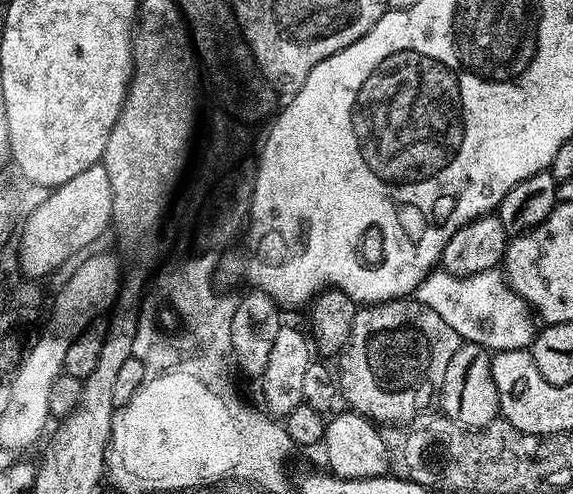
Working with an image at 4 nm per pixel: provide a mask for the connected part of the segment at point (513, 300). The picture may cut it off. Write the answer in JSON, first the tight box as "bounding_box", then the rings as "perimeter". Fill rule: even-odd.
{"bounding_box":[416,269,536,352],"perimeter":[[[435,269],[418,286],[416,298],[424,305],[431,306],[436,314],[457,332],[462,342],[475,342],[485,346],[491,352],[497,352],[500,350],[525,350],[534,340],[536,325],[534,326],[534,318],[530,315],[529,308],[526,307],[527,299],[507,281],[501,269],[485,270],[470,278],[455,278],[447,270]]]}

